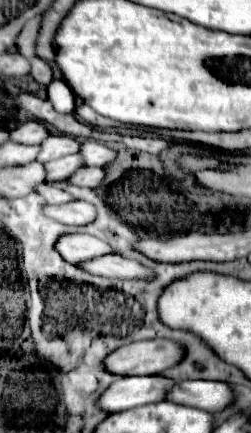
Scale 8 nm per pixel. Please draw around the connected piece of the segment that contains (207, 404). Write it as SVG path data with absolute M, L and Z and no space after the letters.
M182 381L176 383L170 393L166 395L166 401L180 403L186 407L196 407L208 413L220 411L226 405L230 405L234 399L234 393L230 387L222 381Z

